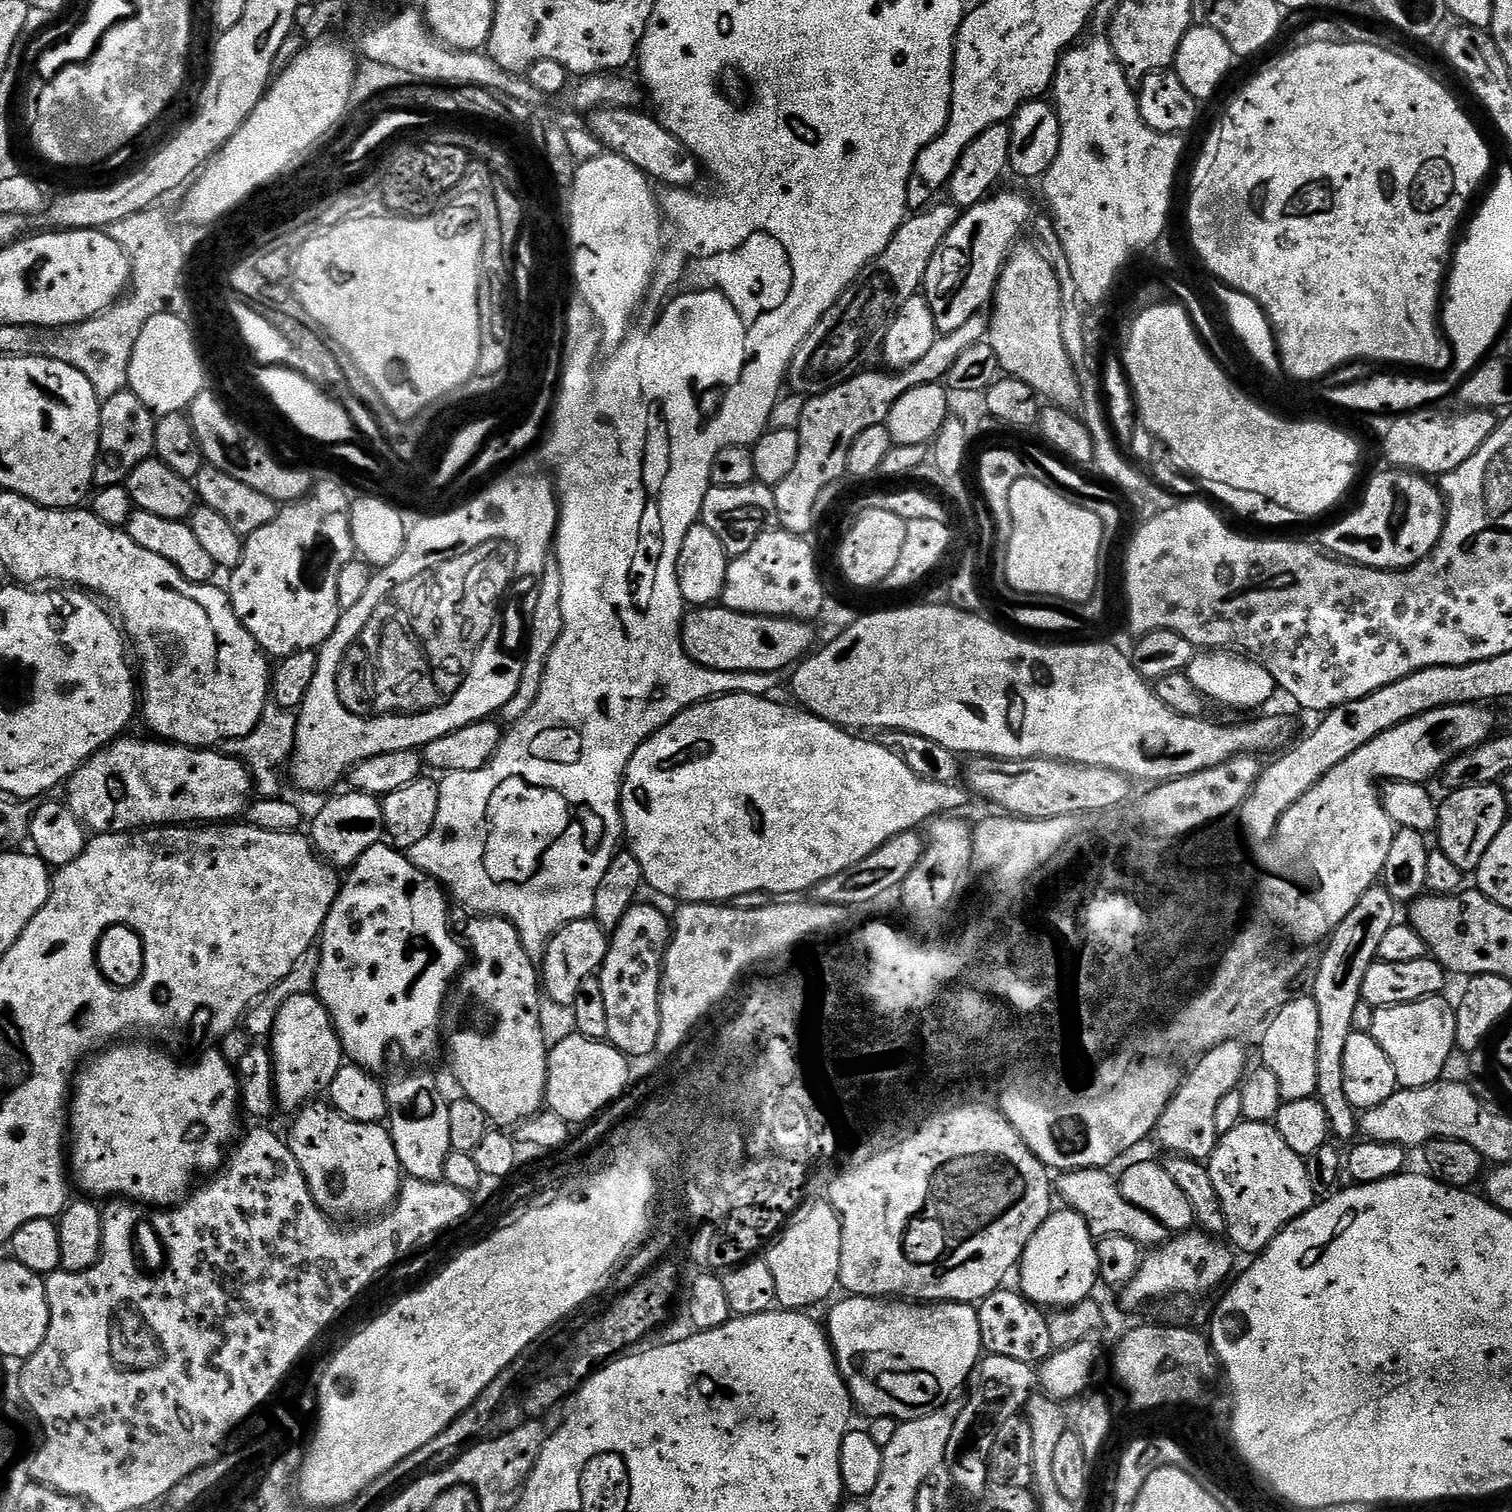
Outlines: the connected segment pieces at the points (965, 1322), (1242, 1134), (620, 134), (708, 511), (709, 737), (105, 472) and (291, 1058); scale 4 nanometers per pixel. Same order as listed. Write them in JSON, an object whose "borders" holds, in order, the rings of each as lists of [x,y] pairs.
{"borders":[[[[849,1295],[828,1312],[828,1343],[836,1356],[853,1405],[868,1418],[888,1416],[897,1422],[922,1418],[945,1407],[960,1387],[969,1383],[973,1370],[982,1359],[978,1311],[971,1304],[936,1302],[925,1306],[920,1302],[893,1302],[888,1298]]],[[[1242,1122],[1238,1126],[1234,1126],[1234,1130],[1230,1130],[1225,1136],[1217,1139],[1216,1148],[1208,1157],[1206,1167],[1227,1220],[1227,1239],[1237,1253],[1259,1254],[1263,1252],[1264,1247],[1291,1220],[1298,1218],[1317,1203],[1318,1198],[1314,1194],[1314,1190],[1310,1190],[1310,1178],[1306,1178],[1304,1162],[1305,1157],[1294,1154],[1294,1150],[1290,1150],[1290,1146],[1286,1146],[1282,1134],[1278,1134],[1278,1130],[1272,1124]]],[[[601,106],[591,113],[588,128],[596,135],[596,140],[601,144],[601,149],[607,150],[613,156],[626,158],[626,162],[634,162],[638,170],[642,170],[649,181],[657,185],[668,184],[672,190],[692,190],[702,176],[702,165],[696,155],[685,144],[678,142],[666,126],[662,126],[655,115],[640,112],[635,108],[614,108]]],[[[753,482],[746,486],[726,486],[725,488],[709,487],[702,502],[700,520],[726,546],[729,557],[741,556],[758,542],[764,532],[773,531],[778,524],[778,510],[774,502],[774,491],[769,485]]],[[[735,692],[732,696],[715,696],[712,700],[704,700],[693,708],[679,712],[667,726],[638,746],[624,772],[624,785],[620,787],[620,819],[626,844],[628,840],[627,847],[638,860],[647,887],[672,900],[680,900],[676,902],[689,904],[732,902],[735,896],[752,896],[755,892],[777,892],[780,898],[787,897],[784,896],[787,892],[804,894],[826,882],[826,878],[834,878],[834,874],[842,874],[842,870],[862,862],[862,858],[874,854],[878,846],[890,842],[890,838],[919,829],[920,823],[923,825],[937,814],[950,814],[955,811],[954,808],[967,806],[969,793],[964,793],[960,786],[920,780],[918,774],[914,774],[914,770],[910,770],[910,766],[898,758],[898,754],[890,754],[890,750],[876,743],[875,739],[861,738],[812,712],[791,707],[775,704],[768,696],[751,696],[741,692]]],[[[130,390],[120,391],[100,406],[100,452],[92,471],[92,482],[97,489],[118,486],[127,481],[128,475],[139,464],[153,459],[154,430],[157,417]]],[[[315,994],[290,998],[278,1010],[270,1037],[270,1051],[274,1069],[274,1100],[289,1114],[327,1093],[334,1074],[346,1063],[344,1048],[332,1025],[332,1019],[320,997]]]]}

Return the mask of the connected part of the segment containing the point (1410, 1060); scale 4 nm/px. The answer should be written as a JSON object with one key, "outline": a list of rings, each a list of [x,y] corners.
{"outline":[[[1447,995],[1427,996],[1418,1002],[1406,1002],[1398,1006],[1386,1006],[1376,1009],[1374,1026],[1371,1035],[1378,1046],[1382,1046],[1386,1058],[1390,1058],[1390,1066],[1394,1066],[1396,1083],[1400,1088],[1421,1088],[1437,1083],[1442,1077],[1443,1067],[1456,1046],[1456,1009],[1453,1001],[1447,1000]]]}

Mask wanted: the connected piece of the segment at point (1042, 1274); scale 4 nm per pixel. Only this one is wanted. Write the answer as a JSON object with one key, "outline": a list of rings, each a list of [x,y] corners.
{"outline":[[[1056,1210],[1051,1216],[1038,1226],[1034,1238],[1026,1246],[1026,1250],[1020,1255],[1018,1276],[1020,1272],[1019,1291],[1025,1300],[1047,1310],[1069,1309],[1072,1305],[1079,1304],[1093,1295],[1096,1284],[1098,1285],[1098,1254],[1096,1253],[1097,1241],[1093,1239],[1087,1222],[1079,1213],[1071,1210]]]}

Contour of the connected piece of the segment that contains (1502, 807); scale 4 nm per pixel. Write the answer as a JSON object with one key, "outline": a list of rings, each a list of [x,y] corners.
{"outline":[[[1499,784],[1466,786],[1449,791],[1447,795],[1438,808],[1439,851],[1444,852],[1458,870],[1465,874],[1475,873],[1476,867],[1482,862],[1482,854],[1486,854],[1486,846],[1498,838],[1498,830],[1502,830],[1504,821],[1509,819],[1510,806]]]}

